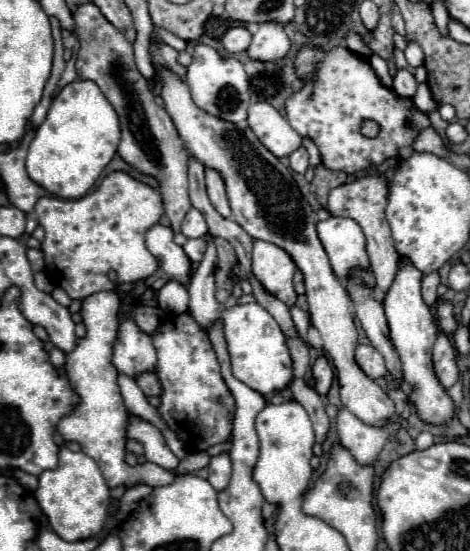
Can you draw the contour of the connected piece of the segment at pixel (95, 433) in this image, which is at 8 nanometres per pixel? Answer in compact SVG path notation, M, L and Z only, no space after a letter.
M98 292L82 300L80 316L86 326L86 336L76 340L76 346L72 352L66 354L66 364L64 364L70 386L78 394L78 404L74 406L72 414L60 418L56 428L66 442L78 442L82 446L82 452L96 460L110 488L134 486L134 484L166 486L174 480L172 472L152 462L128 466L124 460L128 410L122 402L122 394L118 388L116 380L118 372L112 366L112 346L118 332L118 310L120 310L120 296L116 292Z

